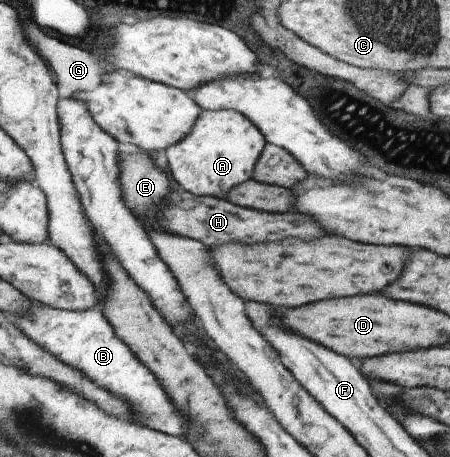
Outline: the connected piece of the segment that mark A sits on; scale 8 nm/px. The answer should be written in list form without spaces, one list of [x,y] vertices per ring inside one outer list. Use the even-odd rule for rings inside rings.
[[[204,109],[190,136],[168,148],[166,156],[171,173],[181,189],[196,196],[225,199],[234,186],[255,180],[256,166],[267,144],[265,133],[241,112]]]

